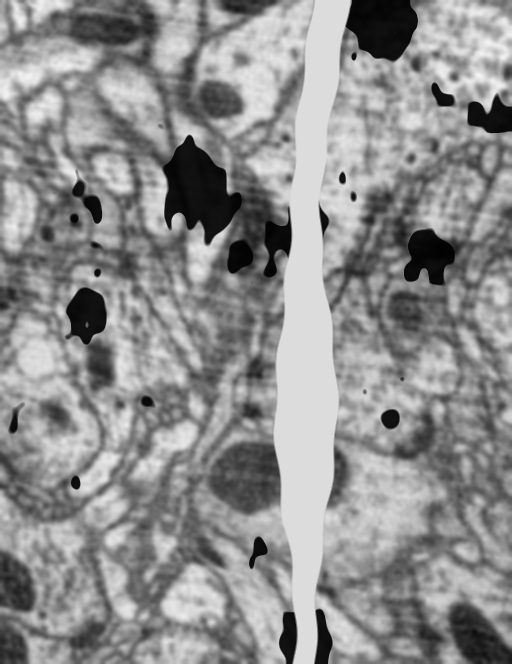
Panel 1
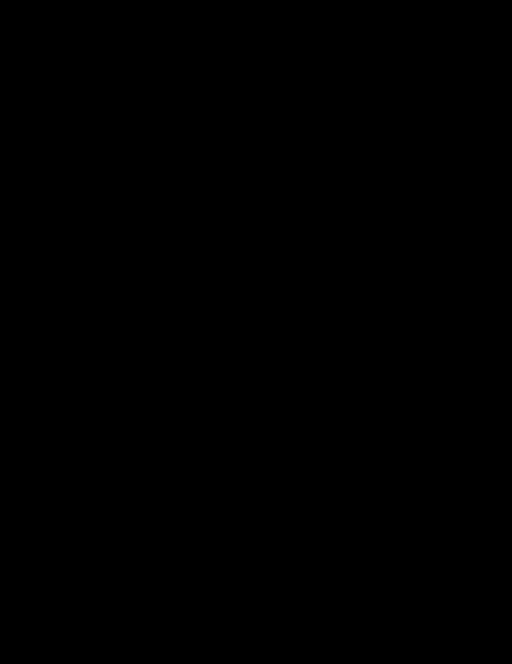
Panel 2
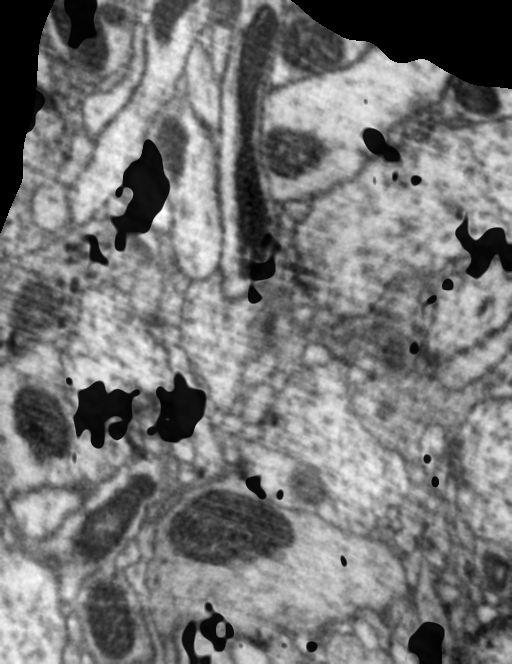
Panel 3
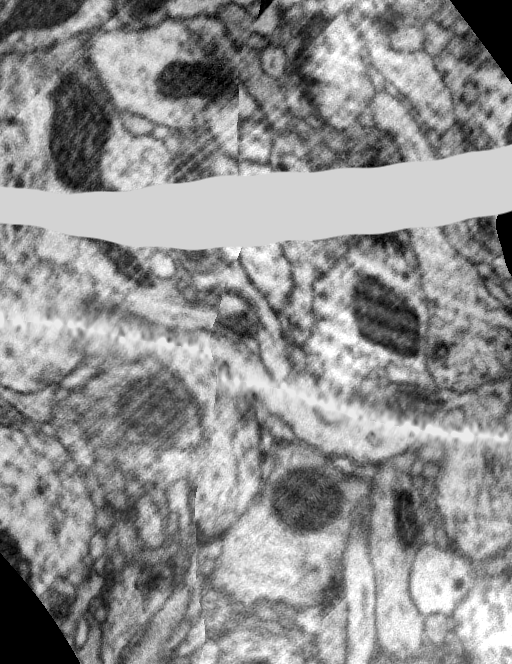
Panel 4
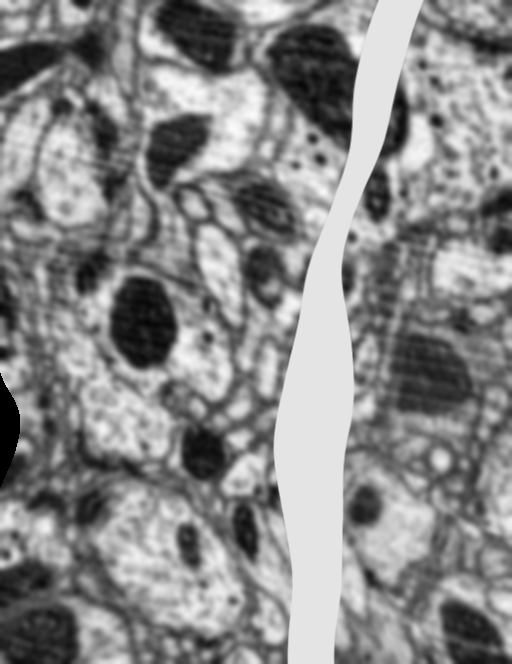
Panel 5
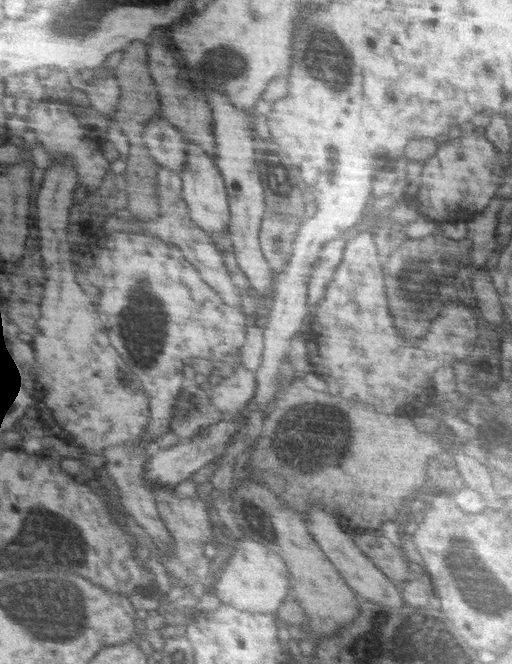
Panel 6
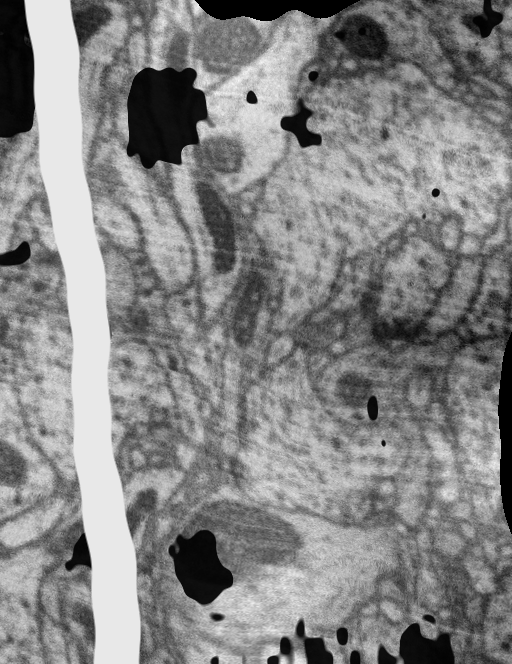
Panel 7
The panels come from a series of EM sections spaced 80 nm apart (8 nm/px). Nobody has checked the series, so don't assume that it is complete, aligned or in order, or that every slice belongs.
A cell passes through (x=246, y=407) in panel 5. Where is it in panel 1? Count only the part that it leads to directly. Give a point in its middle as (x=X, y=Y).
(x=148, y=474)

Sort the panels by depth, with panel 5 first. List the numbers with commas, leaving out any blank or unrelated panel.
5, 4, 6, 1, 7, 3

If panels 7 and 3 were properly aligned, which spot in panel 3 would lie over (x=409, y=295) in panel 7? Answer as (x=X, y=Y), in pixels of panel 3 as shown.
(x=456, y=329)

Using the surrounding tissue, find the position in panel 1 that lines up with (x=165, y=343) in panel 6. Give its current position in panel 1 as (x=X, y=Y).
(x=119, y=377)

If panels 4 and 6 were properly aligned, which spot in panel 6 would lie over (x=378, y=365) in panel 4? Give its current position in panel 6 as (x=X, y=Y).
(x=180, y=356)

